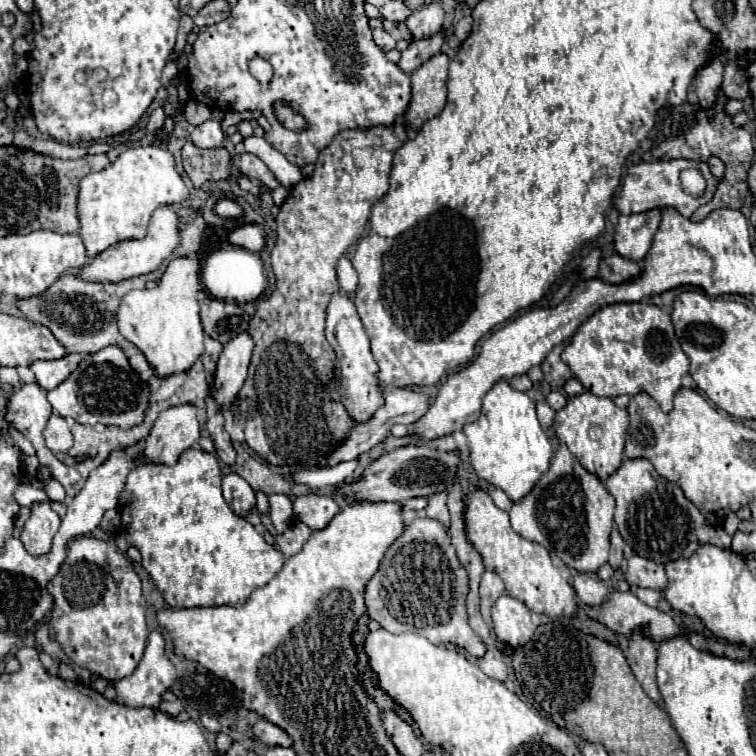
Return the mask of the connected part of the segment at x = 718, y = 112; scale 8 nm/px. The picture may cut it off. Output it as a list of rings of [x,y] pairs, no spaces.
[[[720,93],[718,101],[714,105],[712,111],[700,111],[696,117],[696,125],[692,129],[688,129],[682,137],[676,137],[672,141],[666,141],[662,145],[658,145],[656,149],[652,149],[644,159],[646,161],[670,161],[670,159],[694,159],[698,161],[698,155],[702,161],[706,161],[710,155],[720,157],[726,163],[726,173],[724,173],[724,181],[718,183],[718,189],[714,193],[714,199],[706,205],[700,206],[691,216],[694,222],[701,221],[720,207],[728,207],[728,209],[740,209],[744,205],[744,197],[748,195],[748,185],[746,185],[746,173],[752,165],[754,159],[754,147],[752,147],[752,135],[742,129],[742,127],[734,127],[732,125],[732,117],[726,115],[724,105],[726,105],[726,97]]]

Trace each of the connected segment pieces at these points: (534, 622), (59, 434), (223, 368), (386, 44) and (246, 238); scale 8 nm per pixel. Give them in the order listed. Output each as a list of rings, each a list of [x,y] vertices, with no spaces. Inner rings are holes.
[[[504,593],[492,607],[492,629],[494,635],[510,645],[520,647],[528,643],[540,625],[540,615],[532,613],[522,601]]]
[[[52,415],[48,425],[46,425],[44,439],[46,439],[46,447],[52,453],[68,451],[70,445],[72,445],[72,433],[70,433],[70,427],[68,427],[66,419],[60,417],[60,415]]]
[[[242,333],[224,345],[210,385],[210,395],[214,397],[218,407],[230,405],[244,385],[252,349],[254,341],[250,341],[248,333]]]
[[[374,29],[372,31],[372,37],[374,37],[374,43],[382,49],[382,51],[390,51],[396,47],[396,39],[390,37],[384,29]]]
[[[242,225],[230,231],[228,241],[238,247],[246,247],[250,251],[260,251],[264,247],[264,231],[260,225]]]

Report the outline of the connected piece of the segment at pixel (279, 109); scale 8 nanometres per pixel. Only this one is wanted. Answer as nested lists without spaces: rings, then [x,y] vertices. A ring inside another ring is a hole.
[[[274,105],[274,113],[282,121],[282,125],[286,125],[292,131],[306,127],[306,121],[302,121],[302,117],[298,117],[298,113],[294,113],[288,105]]]

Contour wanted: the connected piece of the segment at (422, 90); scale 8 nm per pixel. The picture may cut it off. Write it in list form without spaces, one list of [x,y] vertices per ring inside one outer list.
[[[434,55],[412,73],[412,101],[404,113],[404,123],[410,129],[420,129],[430,117],[436,117],[446,105],[448,57]]]

